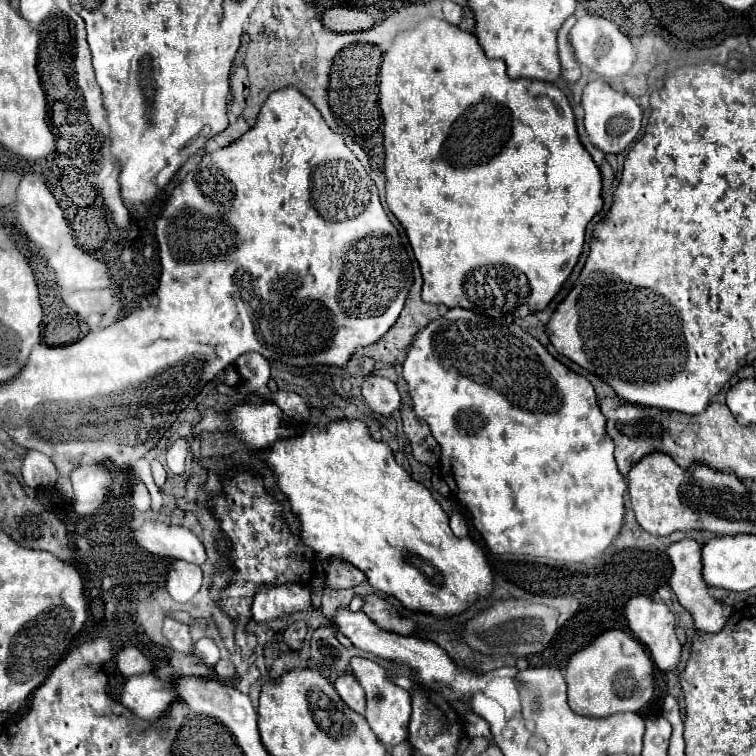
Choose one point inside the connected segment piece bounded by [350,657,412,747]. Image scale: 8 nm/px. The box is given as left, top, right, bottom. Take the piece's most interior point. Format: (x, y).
(388, 707)

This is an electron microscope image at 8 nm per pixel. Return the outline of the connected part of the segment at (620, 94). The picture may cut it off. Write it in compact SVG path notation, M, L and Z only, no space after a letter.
M602 79L590 81L582 93L582 107L586 111L584 117L586 133L598 149L602 149L604 153L620 153L632 145L632 141L640 131L642 109L626 91L616 91L612 85L608 85Z

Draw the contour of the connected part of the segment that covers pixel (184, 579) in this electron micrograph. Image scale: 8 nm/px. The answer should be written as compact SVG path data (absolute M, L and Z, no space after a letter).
M172 561L168 573L168 593L174 601L190 601L202 587L202 569L186 561Z

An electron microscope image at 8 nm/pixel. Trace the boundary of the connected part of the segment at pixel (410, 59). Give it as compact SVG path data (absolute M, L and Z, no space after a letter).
M424 19L420 21L414 29L410 31L402 31L394 37L390 49L384 53L382 57L382 65L380 65L380 73L378 73L378 79L380 79L380 97L378 97L378 103L380 103L380 109L382 109L382 117L384 118L383 124L383 138L384 149L386 149L386 159L384 159L384 173L386 173L386 203L388 203L388 209L396 215L396 219L400 221L400 225L404 227L408 239L410 239L410 245L412 245L412 251L420 263L420 269L422 269L422 277L424 277L424 289L422 289L422 299L426 303L436 303L436 305L446 305L446 307L464 307L464 309L470 309L470 311L476 311L476 313L482 313L482 315L490 315L490 317L504 317L504 315L514 315L514 317L526 317L528 313L536 313L536 311L542 311L548 307L548 303L554 299L554 295L560 291L560 287L564 285L564 281L570 277L580 253L582 253L582 245L584 245L584 235L586 235L586 225L592 221L594 215L598 215L602 209L604 209L604 201L602 201L602 175L600 175L600 169L596 167L596 163L592 161L590 153L586 151L586 147L580 143L580 137L578 137L578 131L576 131L576 123L574 123L574 111L566 99L566 95L554 85L554 83L544 83L544 81L536 81L536 79L510 79L508 73L506 73L506 63L502 59L488 59L482 49L478 47L478 43L474 41L474 35L462 31L460 27L456 25L450 25L448 21L440 21L440 19Z

